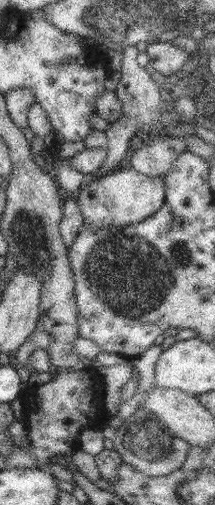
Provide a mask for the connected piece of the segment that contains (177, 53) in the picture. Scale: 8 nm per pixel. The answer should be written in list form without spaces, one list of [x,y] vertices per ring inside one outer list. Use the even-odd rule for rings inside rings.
[[[172,41],[149,43],[146,47],[146,53],[148,53],[152,68],[163,76],[176,74],[189,57],[188,53],[173,45]]]

